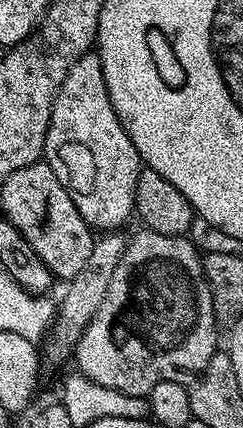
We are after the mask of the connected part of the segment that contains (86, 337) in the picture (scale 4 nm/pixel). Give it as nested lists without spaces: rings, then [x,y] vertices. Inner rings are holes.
[[[141,231],[127,239],[124,254],[120,262],[116,262],[108,294],[104,294],[104,302],[100,302],[96,314],[92,314],[92,322],[88,322],[79,338],[72,360],[78,363],[79,373],[100,386],[126,395],[149,397],[156,382],[171,380],[186,384],[201,376],[212,354],[219,351],[220,344],[200,252],[194,249],[193,242],[186,236]]]

